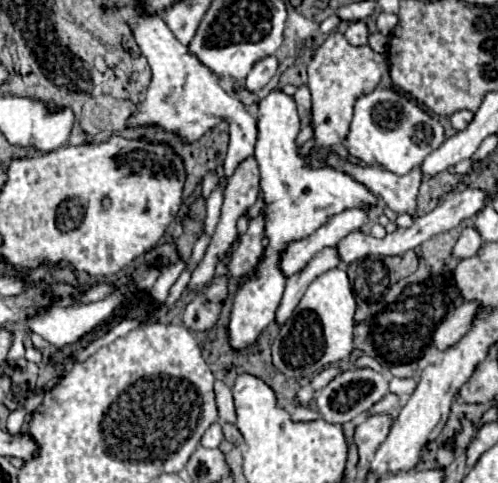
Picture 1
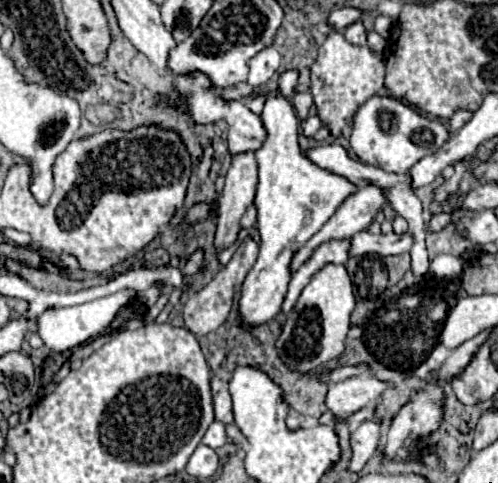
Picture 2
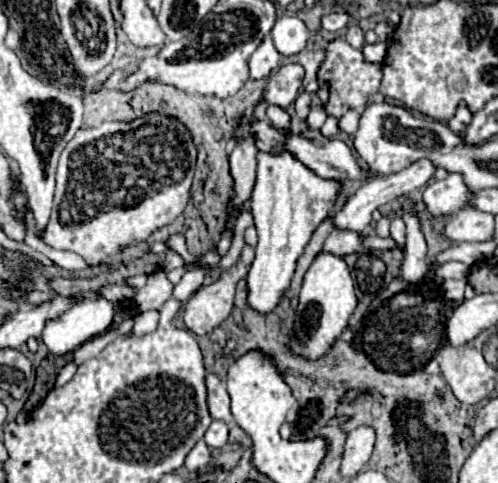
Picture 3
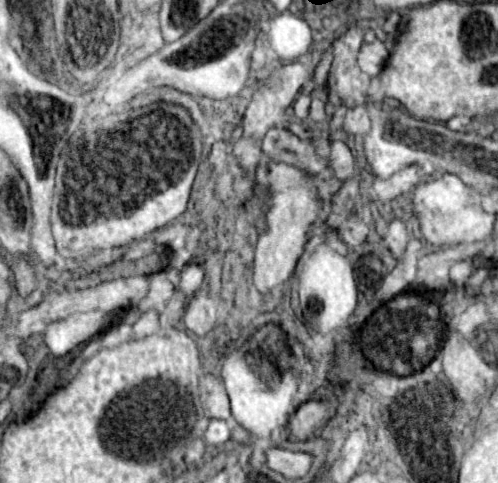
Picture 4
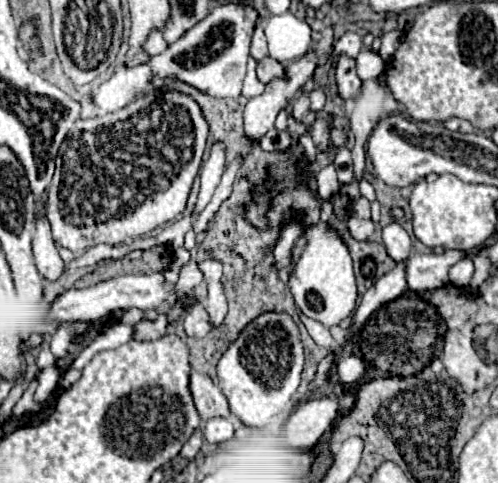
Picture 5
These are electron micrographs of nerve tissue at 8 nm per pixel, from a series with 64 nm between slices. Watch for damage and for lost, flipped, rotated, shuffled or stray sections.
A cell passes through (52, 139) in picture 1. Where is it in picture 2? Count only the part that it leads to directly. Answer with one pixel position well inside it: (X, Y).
(35, 124)

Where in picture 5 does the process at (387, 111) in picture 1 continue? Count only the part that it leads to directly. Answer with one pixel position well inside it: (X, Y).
(403, 153)

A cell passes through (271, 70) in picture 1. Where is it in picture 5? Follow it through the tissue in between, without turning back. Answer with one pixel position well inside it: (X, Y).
(259, 49)

